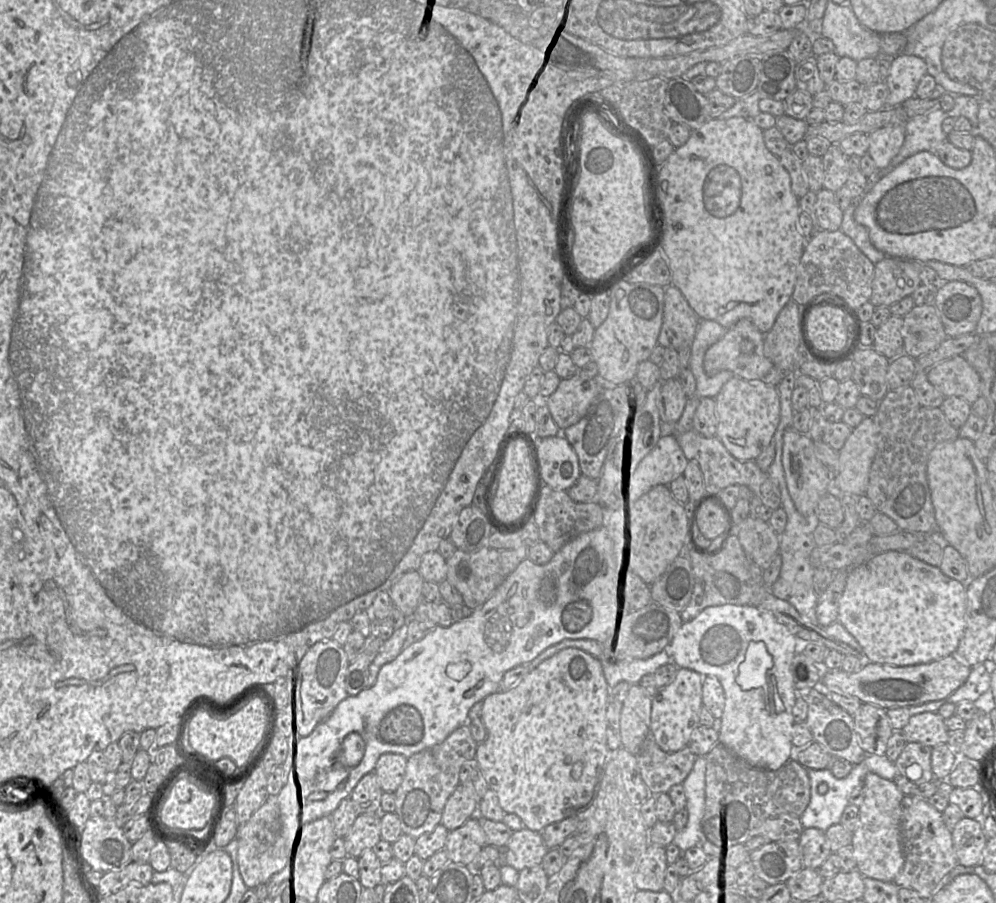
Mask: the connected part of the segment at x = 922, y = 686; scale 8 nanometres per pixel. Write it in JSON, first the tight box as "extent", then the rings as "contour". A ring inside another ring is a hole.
{"extent":[814,655,972,710],"contour":[[[953,655],[911,666],[892,666],[865,660],[865,665],[859,672],[824,671],[821,681],[814,689],[824,694],[835,692],[849,695],[858,698],[863,704],[872,704],[888,710],[945,699],[966,682],[971,670],[972,667],[961,663]]]}

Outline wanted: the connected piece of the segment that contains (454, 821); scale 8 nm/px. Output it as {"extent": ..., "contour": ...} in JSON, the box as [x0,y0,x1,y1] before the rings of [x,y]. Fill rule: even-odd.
{"extent":[440,784,478,831],"contour":[[[459,784],[445,804],[440,824],[448,831],[459,828],[468,819],[478,816],[478,802],[471,789]]]}

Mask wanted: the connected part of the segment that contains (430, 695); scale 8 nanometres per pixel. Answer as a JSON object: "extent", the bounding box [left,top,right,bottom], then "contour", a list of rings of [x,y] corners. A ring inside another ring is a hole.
{"extent":[277,527,627,853],"contour":[[[601,527],[585,532],[570,540],[554,553],[554,556],[547,564],[538,565],[529,559],[523,560],[482,606],[473,609],[473,613],[469,617],[454,622],[449,627],[436,626],[422,639],[405,647],[394,660],[381,667],[372,687],[342,700],[331,715],[313,730],[294,758],[290,766],[287,782],[277,795],[280,819],[279,835],[284,838],[288,850],[292,853],[314,822],[322,817],[331,816],[340,803],[349,798],[358,782],[365,775],[373,772],[381,755],[393,753],[409,758],[413,754],[443,742],[454,730],[467,723],[469,710],[474,704],[498,691],[499,683],[507,671],[532,661],[548,647],[564,640],[593,639],[607,641],[619,630],[626,618],[627,615],[623,609],[623,588],[620,591],[619,573],[615,566],[613,544],[605,528]]]}

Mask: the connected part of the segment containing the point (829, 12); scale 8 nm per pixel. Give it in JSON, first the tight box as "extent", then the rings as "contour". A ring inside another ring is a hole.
{"extent":[820,2,881,62],"contour":[[[828,2],[820,37],[833,41],[834,53],[840,58],[849,57],[858,62],[865,58],[881,57],[880,34],[865,28],[848,3]]]}

